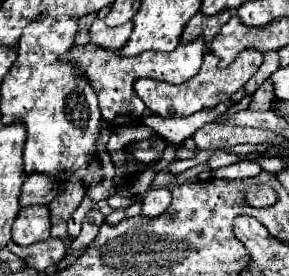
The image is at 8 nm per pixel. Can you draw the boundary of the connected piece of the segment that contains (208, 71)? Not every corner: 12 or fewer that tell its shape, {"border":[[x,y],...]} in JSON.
{"border":[[244,49],[222,69],[206,53],[186,83],[142,77],[134,89],[152,113],[188,117],[230,99],[256,73]]}

